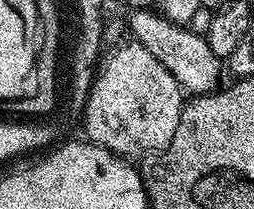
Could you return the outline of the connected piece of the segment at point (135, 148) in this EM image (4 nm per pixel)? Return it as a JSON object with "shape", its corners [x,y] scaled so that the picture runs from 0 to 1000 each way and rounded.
{"shape":[[[508,191],[496,220],[437,244],[429,282],[413,301],[402,292],[378,340],[327,531],[331,656],[465,746],[524,746],[508,737],[587,746],[673,689],[673,651],[689,651],[689,612],[705,612],[717,502],[720,435],[689,364],[673,364],[673,344],[657,344],[657,325],[642,325],[642,306],[626,306],[626,287],[610,287],[610,268],[594,268],[594,249],[563,230],[563,211]]]}

